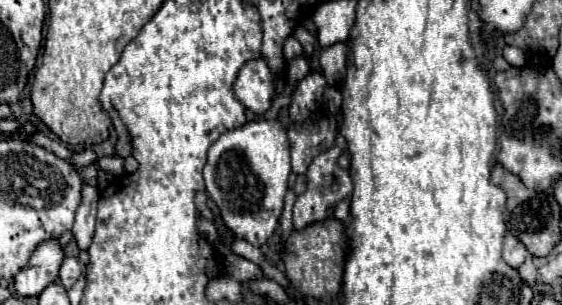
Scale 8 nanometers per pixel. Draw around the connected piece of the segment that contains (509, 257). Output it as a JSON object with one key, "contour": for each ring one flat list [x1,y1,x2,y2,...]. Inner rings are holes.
{"contour":[[507,235,505,237,505,245,503,245,503,259,505,259,505,263,509,263,511,267,519,269,525,263,527,255,529,255,527,247,515,235]]}

